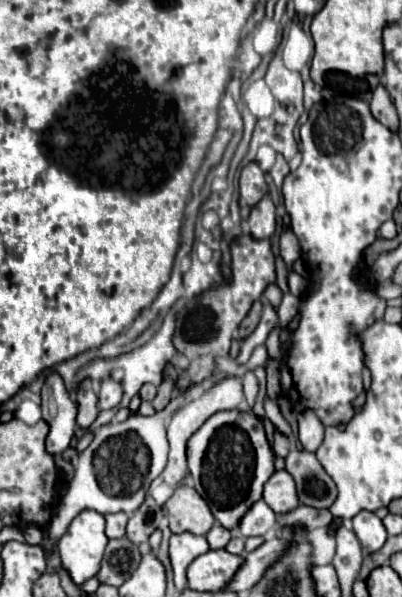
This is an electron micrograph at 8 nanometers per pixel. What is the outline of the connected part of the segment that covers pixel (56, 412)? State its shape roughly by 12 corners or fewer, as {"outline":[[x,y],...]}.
{"outline":[[58,373],[42,387],[46,451],[62,455],[74,437],[78,405]]}

